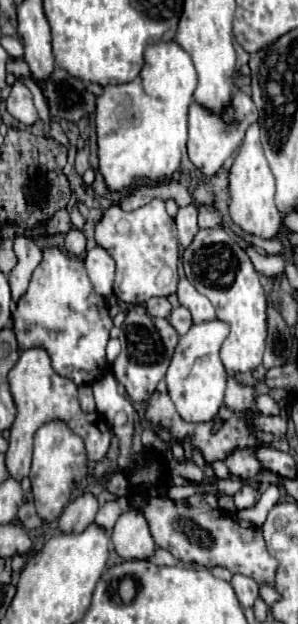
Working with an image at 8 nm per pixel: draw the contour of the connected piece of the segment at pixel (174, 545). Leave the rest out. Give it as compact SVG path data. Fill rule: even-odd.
M193 495L187 499L189 507L183 505L183 501L171 501L171 499L151 499L145 507L145 517L149 521L151 533L155 537L157 547L171 551L173 557L177 557L181 563L197 563L207 569L213 567L225 567L231 573L241 573L257 581L259 587L275 585L275 571L279 567L279 561L269 555L267 543L263 539L261 529L243 529L229 517L205 509L205 503L201 495Z

